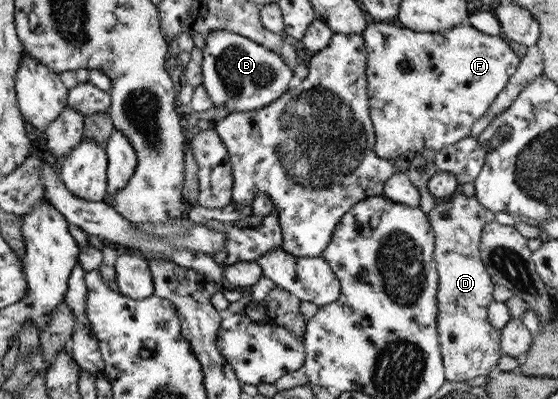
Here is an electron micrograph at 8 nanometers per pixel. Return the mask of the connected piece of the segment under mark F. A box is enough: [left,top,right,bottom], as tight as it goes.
[362,20,521,160]

